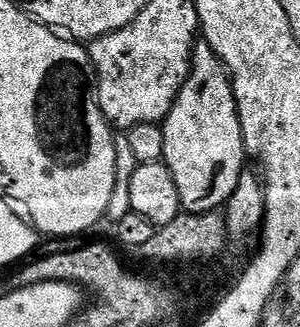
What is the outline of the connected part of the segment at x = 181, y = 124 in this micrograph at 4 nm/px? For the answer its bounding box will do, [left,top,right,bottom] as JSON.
[163,43,247,213]

